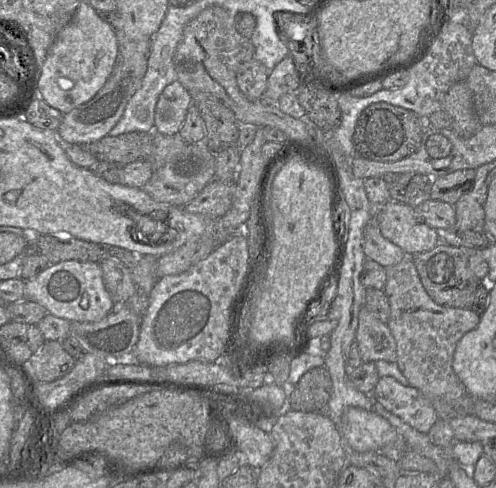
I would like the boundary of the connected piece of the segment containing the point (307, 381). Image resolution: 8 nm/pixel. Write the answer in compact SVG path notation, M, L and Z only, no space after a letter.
M325 365L310 369L295 385L289 384L287 380L283 386L287 387L287 408L301 412L324 410L332 393L332 379Z

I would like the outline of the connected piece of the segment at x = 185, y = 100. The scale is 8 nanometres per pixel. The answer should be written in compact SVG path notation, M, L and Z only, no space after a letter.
M179 81L167 85L160 94L155 107L155 133L177 134L191 105L191 94Z

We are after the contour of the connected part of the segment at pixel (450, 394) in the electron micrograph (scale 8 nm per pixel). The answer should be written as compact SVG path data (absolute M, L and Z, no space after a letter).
M411 256L386 267L384 292L390 304L387 323L397 345L397 366L409 381L433 405L444 402L453 407L458 417L468 415L475 398L471 396L452 368L458 341L476 328L480 316L470 308L452 308L436 304L424 289Z

